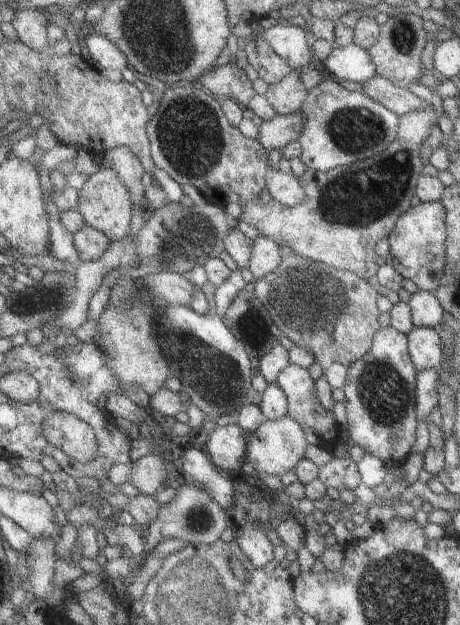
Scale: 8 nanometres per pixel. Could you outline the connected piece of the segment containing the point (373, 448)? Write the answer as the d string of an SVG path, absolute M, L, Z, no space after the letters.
M393 327L380 328L375 333L370 351L348 366L346 383L342 388L345 393L343 405L347 410L347 429L343 439L351 440L351 443L361 447L365 454L373 455L386 464L403 464L412 455L411 448L417 439L418 420L417 411L415 411L417 373L418 370L409 357L407 334L396 331Z

